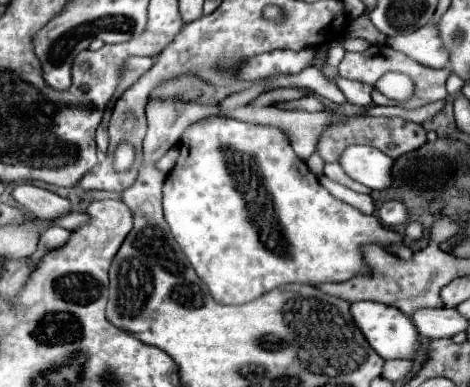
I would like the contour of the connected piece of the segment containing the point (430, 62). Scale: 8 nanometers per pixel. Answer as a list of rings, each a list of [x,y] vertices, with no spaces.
[[[426,25],[410,35],[390,37],[390,39],[386,39],[386,43],[392,49],[414,59],[416,63],[422,63],[424,67],[432,67],[432,69],[450,67],[450,61],[448,61],[446,49],[442,47],[436,25]]]

